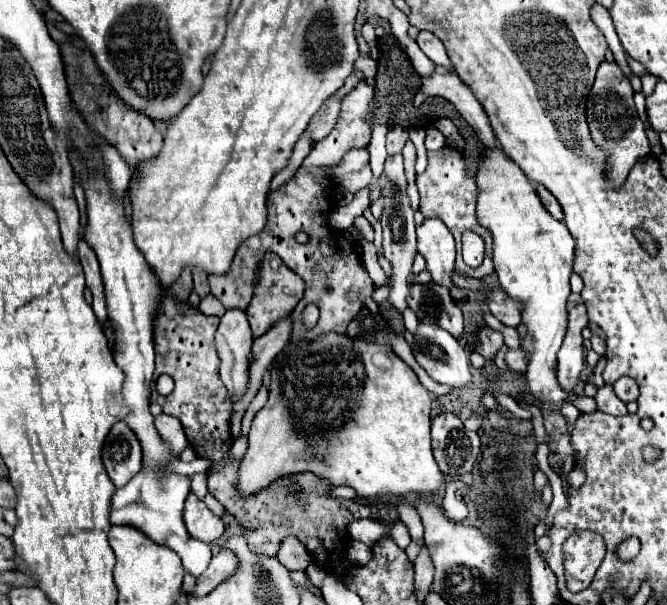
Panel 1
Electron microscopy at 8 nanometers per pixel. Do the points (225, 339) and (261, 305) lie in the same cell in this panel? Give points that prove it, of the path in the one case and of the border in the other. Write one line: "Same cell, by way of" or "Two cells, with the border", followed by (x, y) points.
Two cells, with the border (245, 310), (254, 338)

